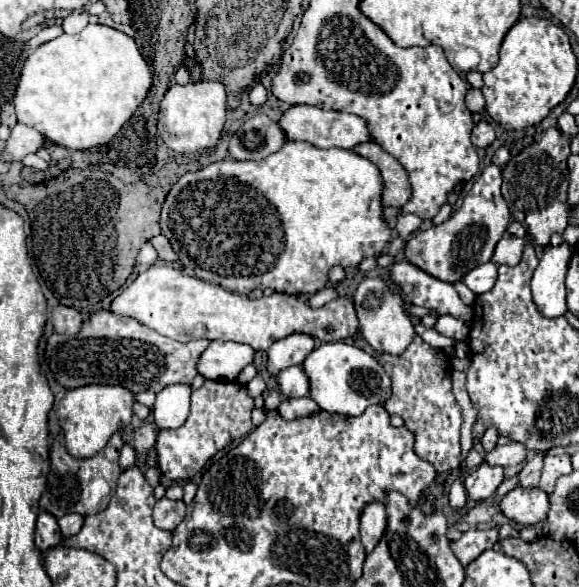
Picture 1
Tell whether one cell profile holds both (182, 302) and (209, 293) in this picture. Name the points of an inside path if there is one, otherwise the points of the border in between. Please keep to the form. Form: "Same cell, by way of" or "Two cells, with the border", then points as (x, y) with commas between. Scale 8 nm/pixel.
Same cell, by way of (195, 303)

